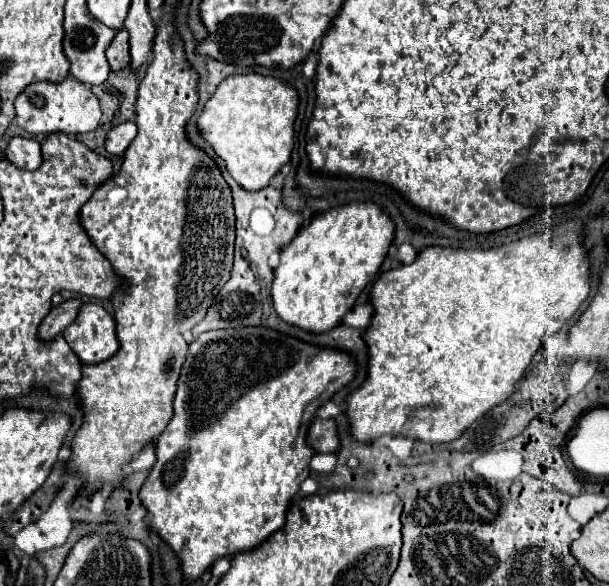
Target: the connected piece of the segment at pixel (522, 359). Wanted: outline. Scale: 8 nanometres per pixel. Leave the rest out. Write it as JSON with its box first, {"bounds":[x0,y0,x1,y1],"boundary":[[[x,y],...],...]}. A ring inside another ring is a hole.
{"bounds":[345,221,589,443],"boundary":[[[567,221],[563,225],[557,225],[549,231],[535,233],[531,237],[525,237],[515,243],[501,245],[497,249],[451,249],[451,247],[427,247],[417,255],[417,259],[411,265],[399,265],[397,269],[383,271],[379,279],[371,287],[369,303],[373,307],[373,317],[369,327],[363,333],[363,341],[367,343],[367,377],[353,393],[345,397],[347,403],[347,421],[351,425],[351,435],[359,443],[371,443],[383,435],[391,437],[409,437],[423,443],[451,443],[457,437],[463,435],[463,431],[483,417],[491,407],[497,407],[497,403],[503,403],[515,385],[525,375],[527,365],[531,363],[531,357],[541,349],[543,335],[559,331],[579,309],[579,305],[589,295],[589,261],[587,251],[583,247],[581,239],[581,221]]]}

